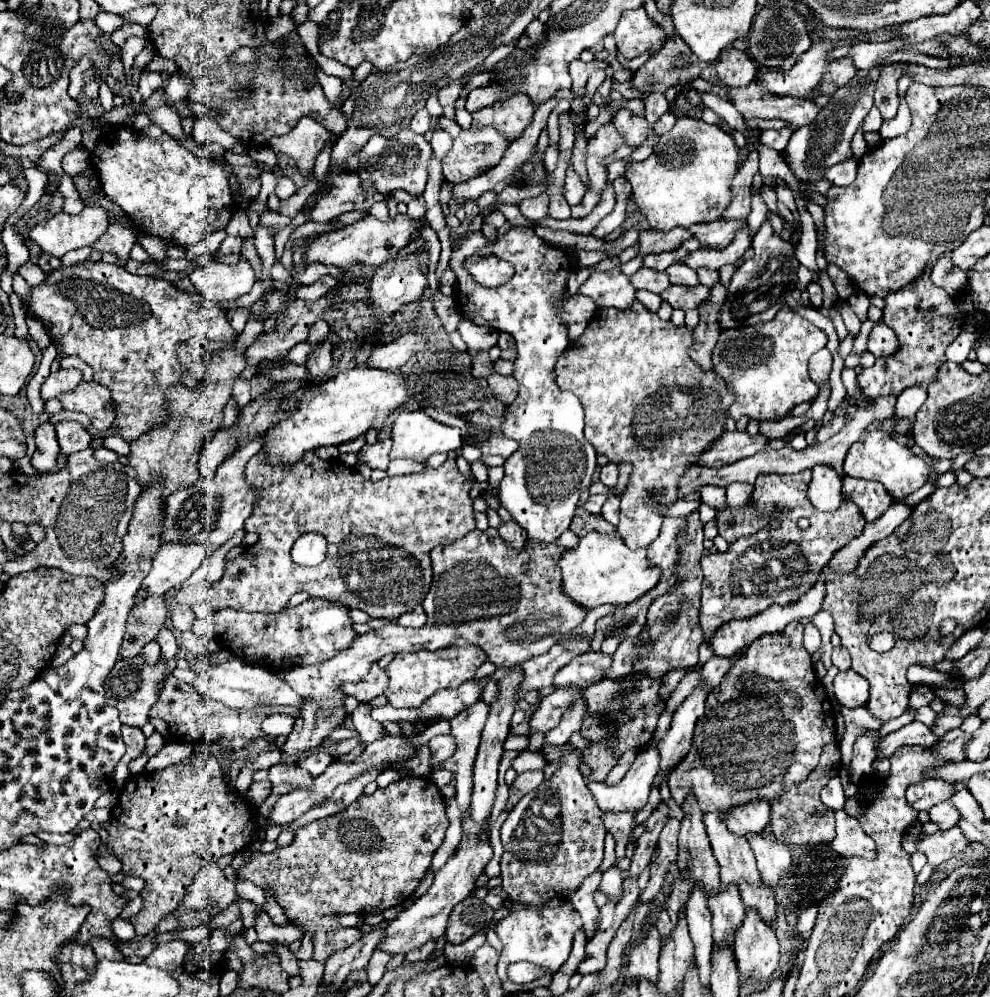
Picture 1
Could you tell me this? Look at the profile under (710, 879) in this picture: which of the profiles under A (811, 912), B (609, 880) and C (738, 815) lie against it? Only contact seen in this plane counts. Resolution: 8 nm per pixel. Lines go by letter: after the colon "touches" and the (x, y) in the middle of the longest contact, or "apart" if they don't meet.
A: apart
B: apart
C: apart

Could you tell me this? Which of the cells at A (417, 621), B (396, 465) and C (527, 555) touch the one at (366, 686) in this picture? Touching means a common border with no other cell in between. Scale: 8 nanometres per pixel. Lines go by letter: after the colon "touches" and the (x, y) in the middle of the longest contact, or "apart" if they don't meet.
A: apart
B: apart
C: touches (357, 682)

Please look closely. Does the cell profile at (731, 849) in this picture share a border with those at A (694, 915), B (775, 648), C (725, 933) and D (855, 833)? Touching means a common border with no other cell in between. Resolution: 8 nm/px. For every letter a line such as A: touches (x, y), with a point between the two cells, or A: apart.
A: apart
B: touches (716, 806)
C: touches (728, 885)
D: apart

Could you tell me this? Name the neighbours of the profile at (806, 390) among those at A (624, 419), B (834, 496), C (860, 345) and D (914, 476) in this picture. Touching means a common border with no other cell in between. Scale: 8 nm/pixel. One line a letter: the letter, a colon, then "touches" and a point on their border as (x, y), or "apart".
A: touches (726, 388)
B: apart
C: apart
D: apart

